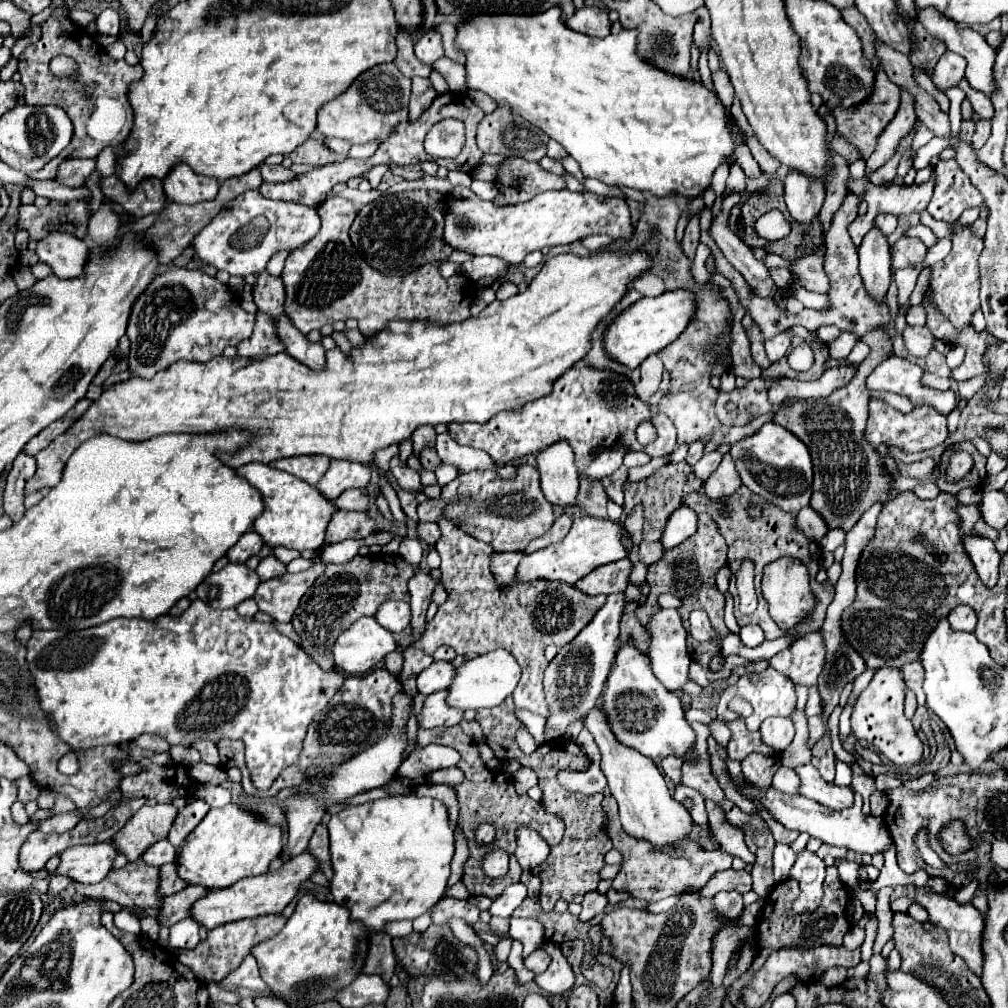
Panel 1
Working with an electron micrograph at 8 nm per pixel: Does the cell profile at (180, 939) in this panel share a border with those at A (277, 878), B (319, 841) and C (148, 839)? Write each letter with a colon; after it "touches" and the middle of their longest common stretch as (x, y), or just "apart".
A: touches (194, 920)
B: apart
C: apart

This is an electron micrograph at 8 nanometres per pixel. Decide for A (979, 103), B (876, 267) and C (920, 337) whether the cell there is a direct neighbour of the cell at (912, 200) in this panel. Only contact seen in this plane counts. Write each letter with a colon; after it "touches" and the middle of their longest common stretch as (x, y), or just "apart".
A: apart
B: touches (864, 235)
C: apart

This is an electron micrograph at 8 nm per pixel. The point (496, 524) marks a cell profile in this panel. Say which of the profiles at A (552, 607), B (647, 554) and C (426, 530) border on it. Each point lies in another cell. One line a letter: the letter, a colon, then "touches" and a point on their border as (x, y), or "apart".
A: touches (467, 531)
B: apart
C: touches (428, 521)

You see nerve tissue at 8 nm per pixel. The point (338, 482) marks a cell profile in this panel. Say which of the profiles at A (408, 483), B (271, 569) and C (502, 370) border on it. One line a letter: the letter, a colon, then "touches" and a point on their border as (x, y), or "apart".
A: apart
B: apart
C: touches (352, 460)

